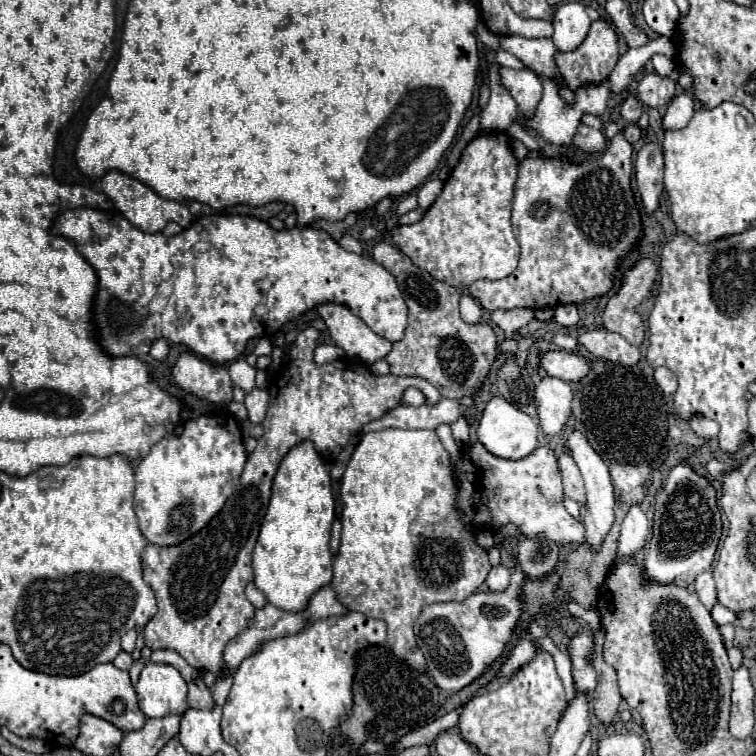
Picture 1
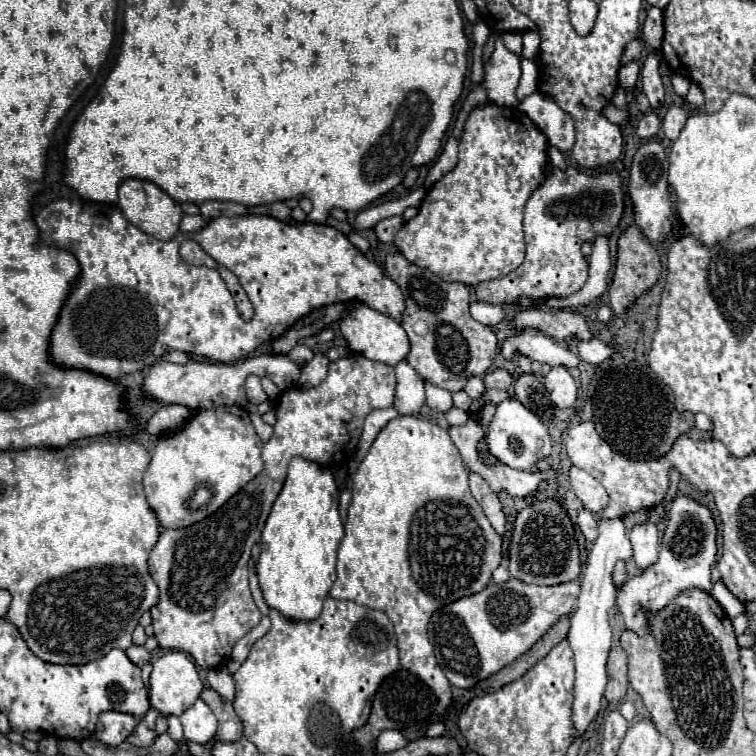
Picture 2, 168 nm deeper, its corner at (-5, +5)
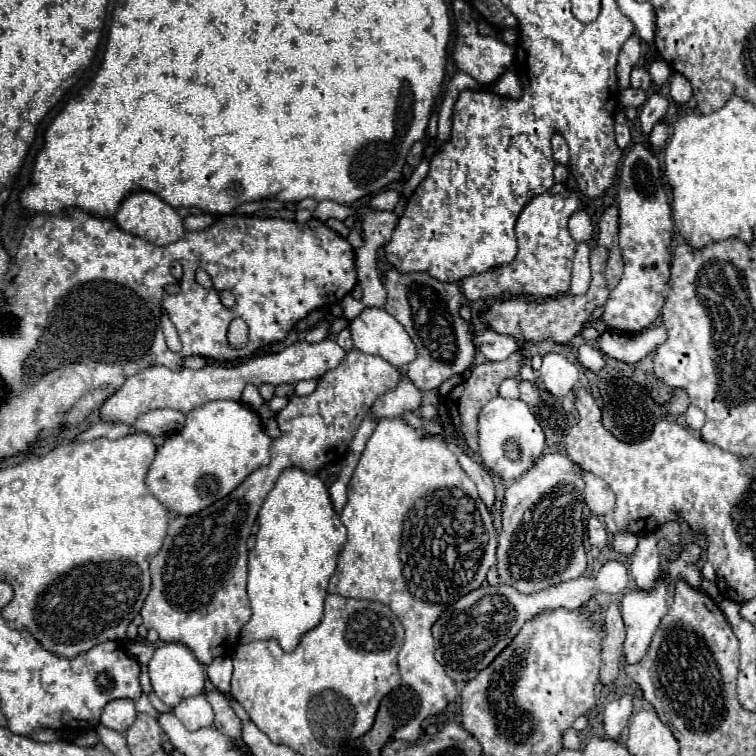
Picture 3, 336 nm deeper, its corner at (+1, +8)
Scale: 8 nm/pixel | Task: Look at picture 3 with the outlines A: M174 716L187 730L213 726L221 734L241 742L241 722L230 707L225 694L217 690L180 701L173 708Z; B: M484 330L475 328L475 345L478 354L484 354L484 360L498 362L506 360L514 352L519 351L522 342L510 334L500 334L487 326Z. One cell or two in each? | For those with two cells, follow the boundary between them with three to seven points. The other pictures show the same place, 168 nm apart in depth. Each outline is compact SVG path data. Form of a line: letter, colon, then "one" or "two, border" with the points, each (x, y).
A: two, border (203, 694), (203, 698), (209, 704), (214, 714), (213, 725)
B: one

